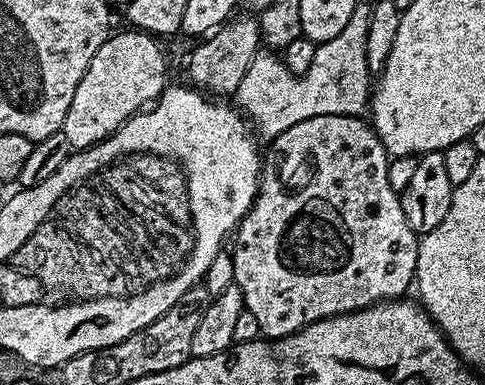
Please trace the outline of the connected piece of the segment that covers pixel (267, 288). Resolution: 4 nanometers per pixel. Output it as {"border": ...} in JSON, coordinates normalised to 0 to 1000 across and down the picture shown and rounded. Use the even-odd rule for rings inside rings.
{"border":[[[728,299],[647,301],[623,312],[592,332],[563,366],[553,371],[542,400],[538,449],[530,478],[530,517],[505,556],[501,574],[485,600],[489,631],[476,639],[480,665],[480,727],[505,771],[505,800],[520,810],[534,839],[540,870],[548,881],[600,873],[641,842],[668,826],[689,826],[701,816],[722,816],[759,795],[796,779],[819,779],[829,771],[835,751],[854,740],[860,717],[860,631],[864,613],[839,582],[839,561],[831,561],[831,530],[825,501],[806,488],[800,465],[800,431],[806,405],[794,392],[786,356],[769,340],[767,325],[751,304]]]}

